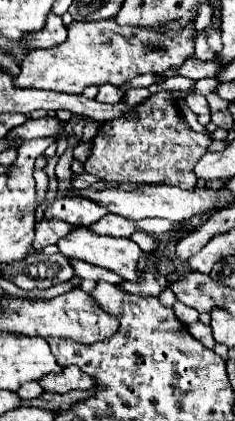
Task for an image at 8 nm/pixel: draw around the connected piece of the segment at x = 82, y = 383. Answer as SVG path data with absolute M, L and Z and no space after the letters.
M67 366L61 374L47 374L39 380L39 384L45 388L45 392L65 394L71 390L89 390L95 386L95 380L77 366Z

